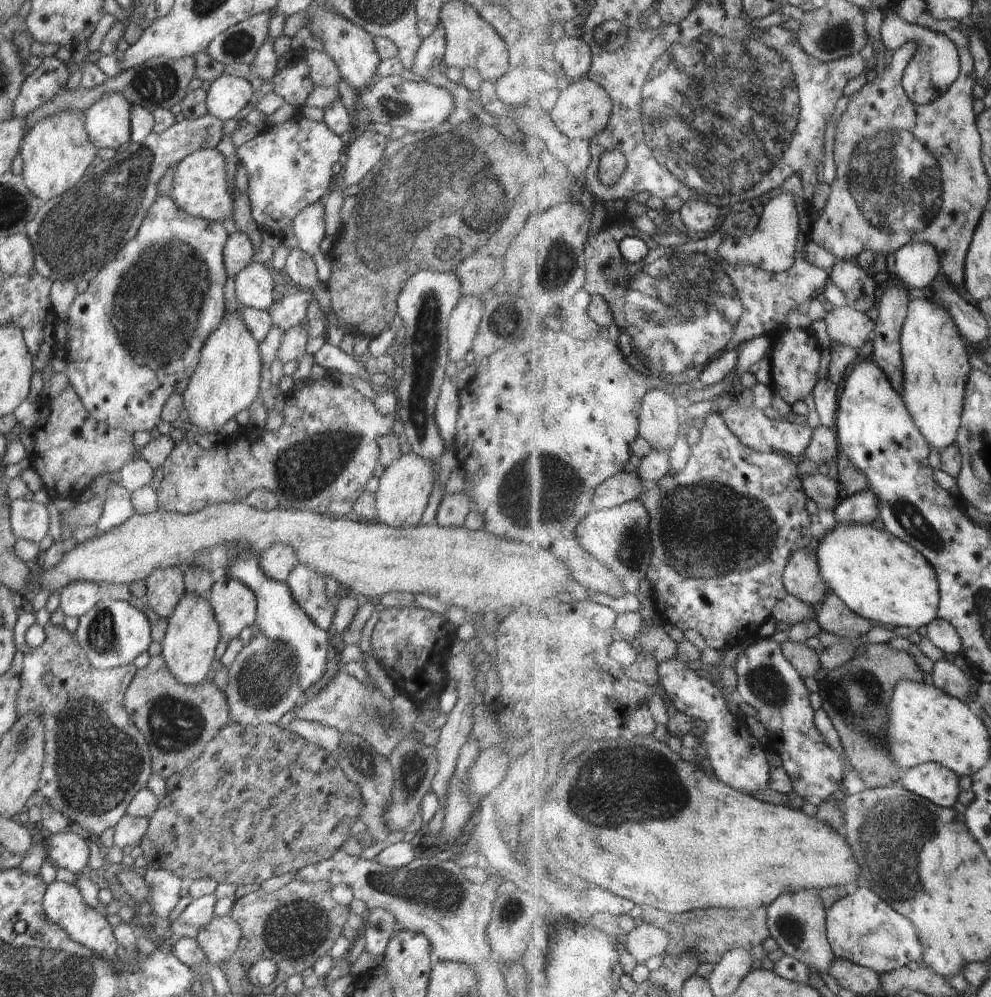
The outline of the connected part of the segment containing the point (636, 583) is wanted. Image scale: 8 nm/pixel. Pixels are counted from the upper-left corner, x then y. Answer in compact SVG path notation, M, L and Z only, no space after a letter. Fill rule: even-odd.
M637 499L614 509L594 510L584 520L578 534L586 551L613 570L629 593L639 595L642 580L648 577L655 557L651 523L652 518L644 500Z

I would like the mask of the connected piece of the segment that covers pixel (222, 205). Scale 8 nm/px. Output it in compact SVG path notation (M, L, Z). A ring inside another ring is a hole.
M201 149L187 155L178 165L168 192L173 204L185 214L221 223L233 216L234 198L226 187L225 157L217 149Z

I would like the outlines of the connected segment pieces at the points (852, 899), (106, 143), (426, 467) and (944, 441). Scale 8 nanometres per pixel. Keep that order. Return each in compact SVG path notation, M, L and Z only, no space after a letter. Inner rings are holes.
M864 885L850 890L850 894L830 908L827 912L827 928L838 959L869 967L882 976L906 967L910 962L924 965L924 950L916 926Z
M105 93L82 112L84 129L97 150L118 149L131 141L132 108L121 93Z
M413 451L400 456L384 470L375 492L377 520L391 528L406 529L421 525L421 521L434 487L432 464Z
M916 294L909 307L909 316L903 329L901 342L905 367L903 400L931 447L942 452L957 442L963 426L967 387L973 369L968 358L966 339L960 333L950 312L940 302L932 302L930 297Z

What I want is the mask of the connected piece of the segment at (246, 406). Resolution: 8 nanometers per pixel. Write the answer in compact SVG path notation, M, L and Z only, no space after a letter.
M225 312L225 318L208 336L201 349L198 367L182 394L184 409L191 421L188 428L192 436L218 435L220 429L239 412L249 411L259 396L261 366L259 344L245 328L238 312Z

